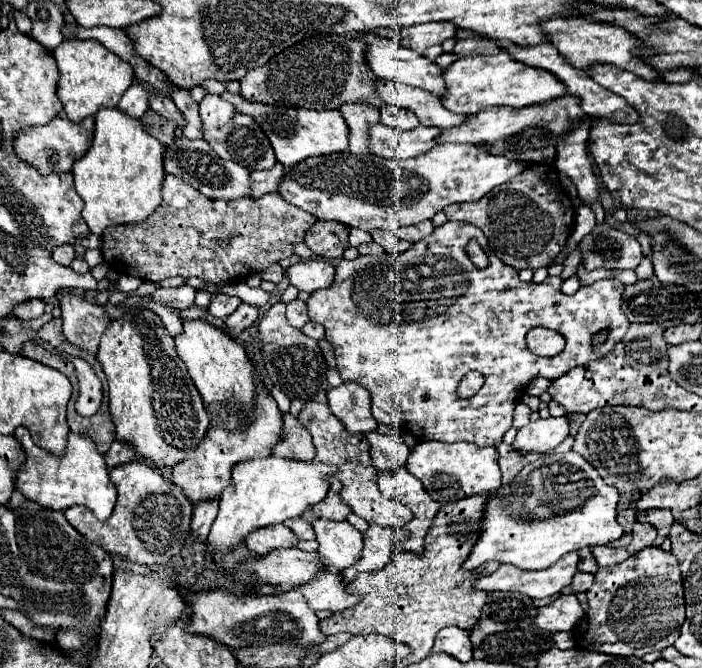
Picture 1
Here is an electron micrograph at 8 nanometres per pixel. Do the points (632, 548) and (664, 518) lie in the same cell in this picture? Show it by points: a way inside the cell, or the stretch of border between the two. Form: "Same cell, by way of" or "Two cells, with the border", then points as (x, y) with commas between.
Two cells, with the border (637, 521), (651, 524), (654, 528), (656, 528), (657, 536), (654, 540), (654, 543), (652, 544), (652, 547)

